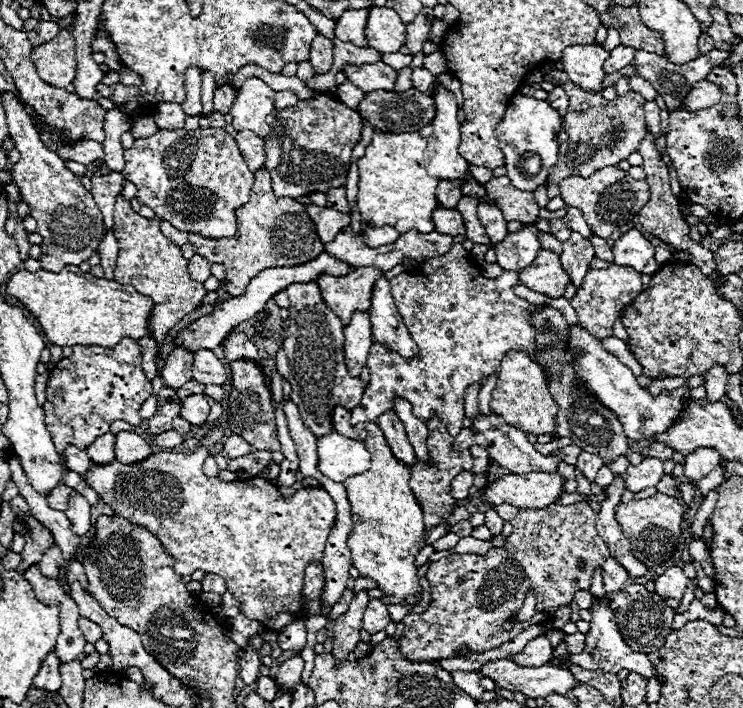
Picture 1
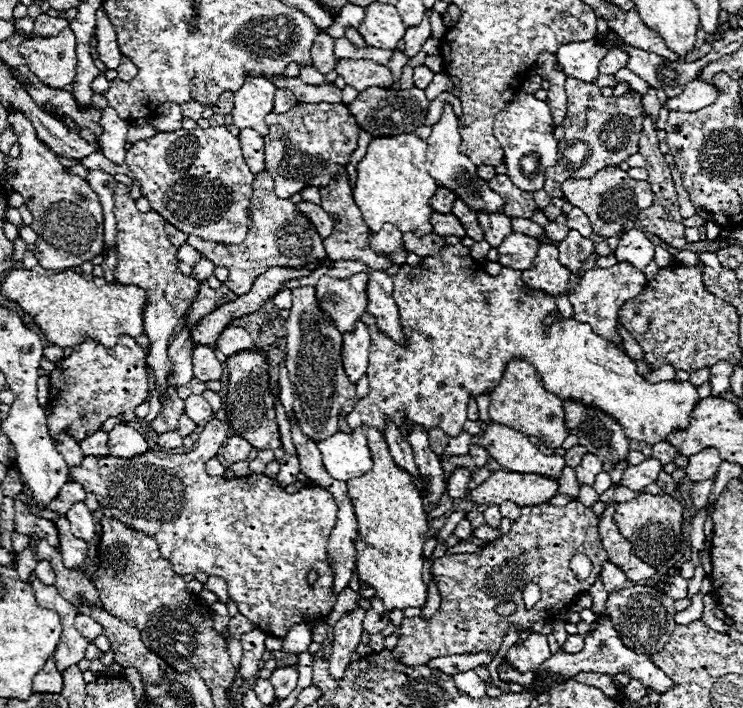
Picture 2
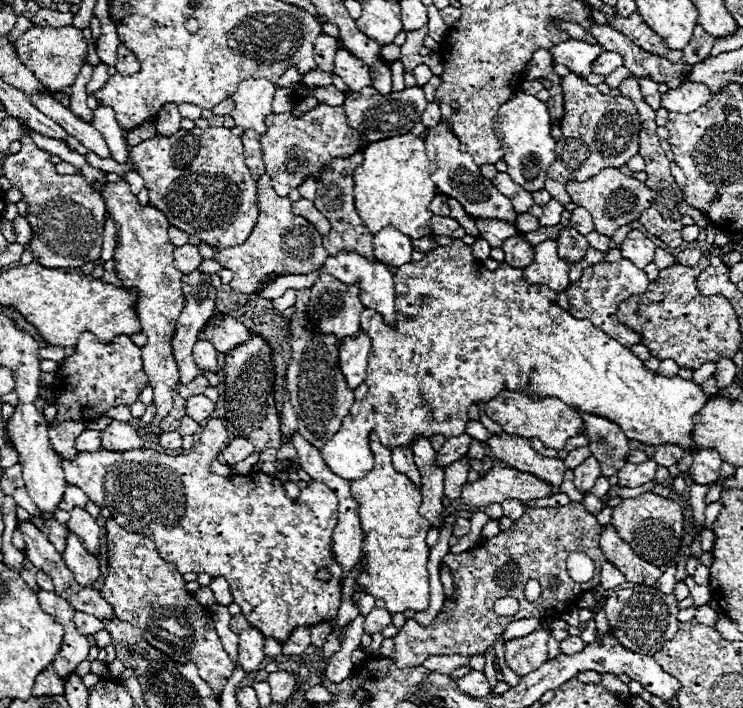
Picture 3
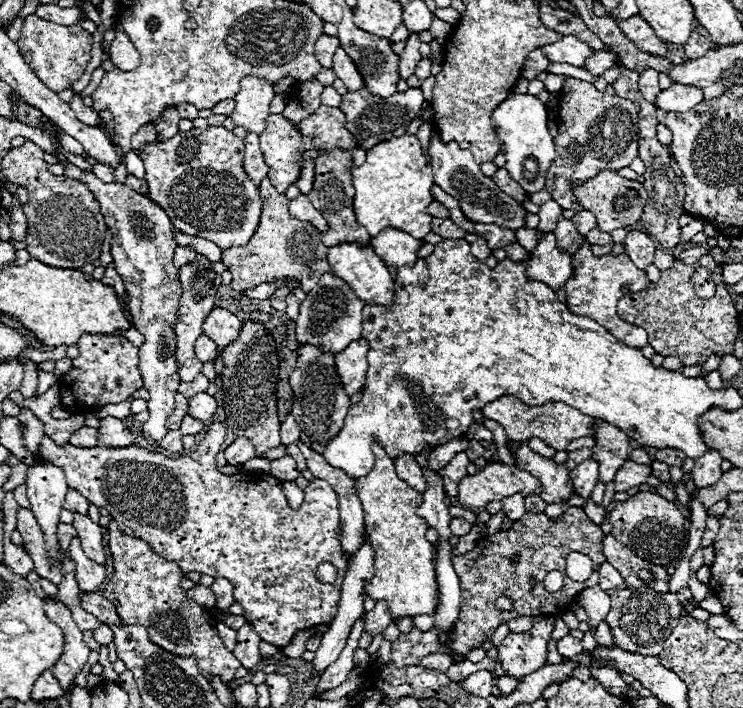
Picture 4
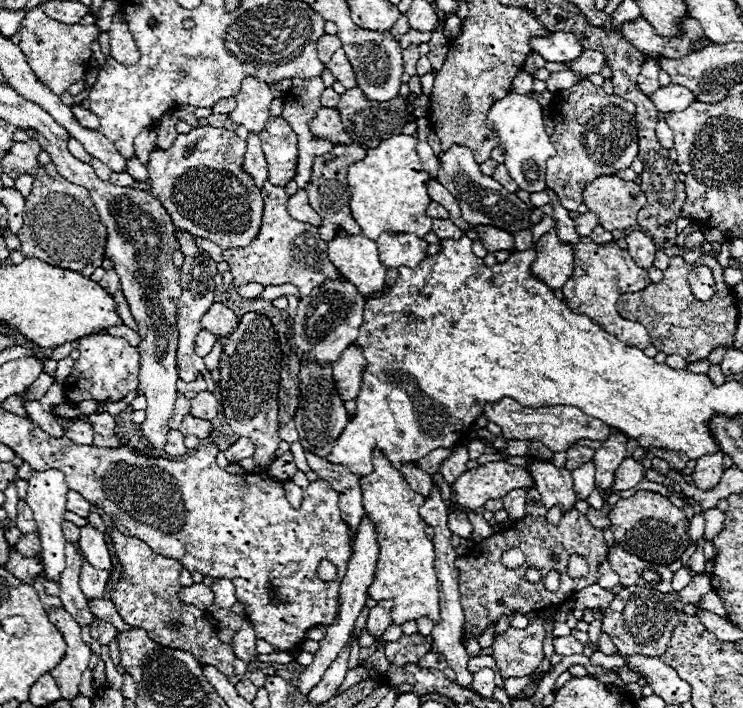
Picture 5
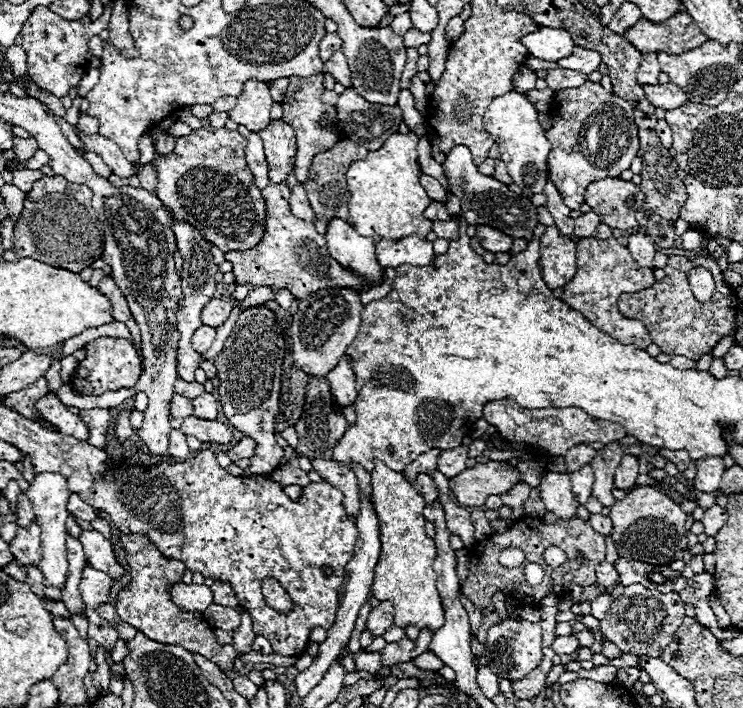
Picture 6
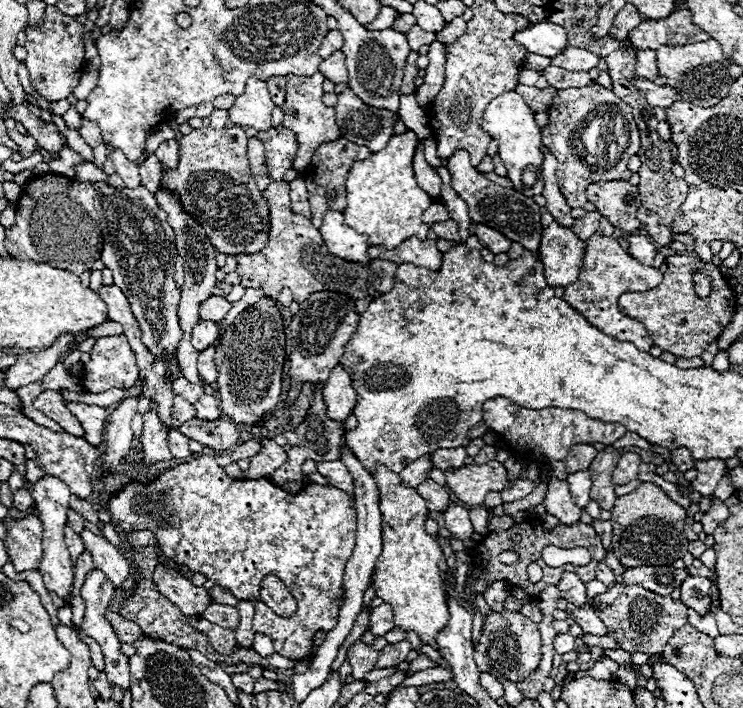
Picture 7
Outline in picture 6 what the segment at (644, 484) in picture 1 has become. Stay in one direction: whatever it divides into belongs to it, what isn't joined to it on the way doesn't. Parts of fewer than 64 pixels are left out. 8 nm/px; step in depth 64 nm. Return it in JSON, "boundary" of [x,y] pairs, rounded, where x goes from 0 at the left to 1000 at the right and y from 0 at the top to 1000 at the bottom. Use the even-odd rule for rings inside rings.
{"boundary":[[[843,641],[840,650],[834,653],[834,658],[829,661],[826,686],[829,689],[848,689],[856,684],[856,672],[859,672],[859,647],[851,641]]]}

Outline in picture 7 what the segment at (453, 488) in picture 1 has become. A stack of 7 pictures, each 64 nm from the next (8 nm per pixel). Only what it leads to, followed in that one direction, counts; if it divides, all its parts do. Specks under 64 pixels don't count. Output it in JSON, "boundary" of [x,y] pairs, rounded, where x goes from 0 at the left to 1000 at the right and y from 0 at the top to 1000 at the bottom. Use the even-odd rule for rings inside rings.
{"boundary":[[[616,630],[616,633],[592,633],[584,641],[579,641],[579,650],[581,650],[584,661],[590,661],[590,664],[619,661],[619,655],[624,655],[627,647],[630,647],[630,641],[627,641],[624,630]]]}

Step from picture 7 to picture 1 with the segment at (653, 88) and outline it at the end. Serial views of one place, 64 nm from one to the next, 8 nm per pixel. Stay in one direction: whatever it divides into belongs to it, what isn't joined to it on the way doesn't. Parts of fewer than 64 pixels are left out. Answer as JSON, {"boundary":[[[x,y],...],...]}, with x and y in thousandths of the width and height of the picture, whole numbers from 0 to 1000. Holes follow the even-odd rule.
{"boundary":[[[942,113],[926,127],[926,133],[918,141],[918,150],[921,150],[921,155],[937,158],[942,153],[961,150],[966,144],[966,138],[969,138],[969,124],[953,113]]]}

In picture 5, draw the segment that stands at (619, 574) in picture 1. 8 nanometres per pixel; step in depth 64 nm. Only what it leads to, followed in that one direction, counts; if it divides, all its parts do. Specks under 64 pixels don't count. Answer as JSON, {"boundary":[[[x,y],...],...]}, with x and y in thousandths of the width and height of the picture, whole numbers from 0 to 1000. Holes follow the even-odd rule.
{"boundary":[[[818,791],[805,799],[805,825],[810,831],[816,831],[816,833],[824,833],[824,831],[829,831],[834,825],[834,814],[826,808],[826,802],[821,799]]]}

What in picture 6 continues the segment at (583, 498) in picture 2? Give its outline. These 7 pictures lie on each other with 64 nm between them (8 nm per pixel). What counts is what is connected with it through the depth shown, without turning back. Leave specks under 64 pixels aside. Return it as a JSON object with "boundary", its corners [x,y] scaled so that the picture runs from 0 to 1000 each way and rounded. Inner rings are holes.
{"boundary":[[[797,726],[791,737],[794,737],[794,743],[797,743],[802,751],[808,751],[813,760],[824,754],[824,737],[821,737],[821,732],[818,732],[818,729],[810,729],[810,726]]]}

